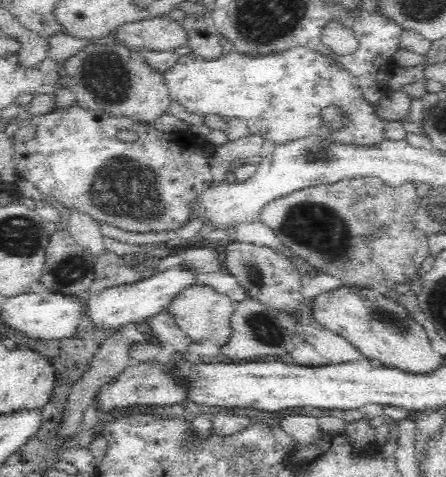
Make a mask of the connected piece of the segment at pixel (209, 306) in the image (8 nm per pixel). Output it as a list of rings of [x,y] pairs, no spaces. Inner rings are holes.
[[[198,284],[185,288],[174,297],[166,310],[172,315],[175,323],[191,342],[210,340],[220,348],[231,337],[231,318],[235,310],[234,302],[228,295],[222,296],[210,286]]]

